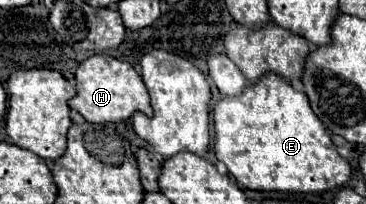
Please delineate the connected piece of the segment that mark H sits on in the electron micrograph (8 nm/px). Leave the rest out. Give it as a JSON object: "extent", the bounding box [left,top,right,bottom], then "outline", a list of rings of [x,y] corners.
{"extent":[68,54,152,124],"outline":[[[94,54],[78,66],[76,96],[68,100],[68,106],[78,110],[84,116],[84,120],[94,122],[94,124],[120,122],[120,120],[126,120],[130,114],[134,114],[136,110],[144,114],[152,114],[148,90],[140,74],[128,62],[122,62],[104,54]]]}

